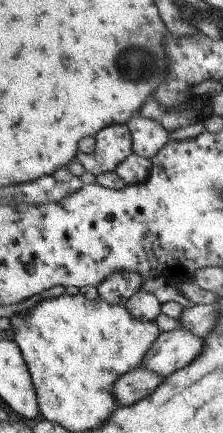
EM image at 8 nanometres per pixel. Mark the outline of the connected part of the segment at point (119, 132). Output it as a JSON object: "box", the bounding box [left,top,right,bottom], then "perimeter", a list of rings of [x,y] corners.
{"box":[75,125,131,176],"perimeter":[[[108,125],[95,135],[95,146],[91,153],[78,151],[75,159],[80,162],[86,172],[94,176],[110,172],[131,152],[131,136],[127,126]]]}

